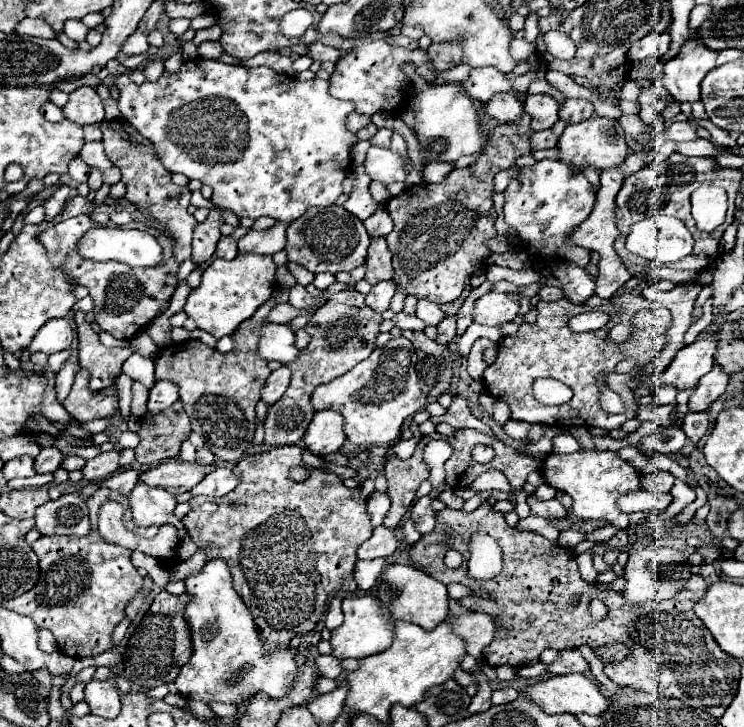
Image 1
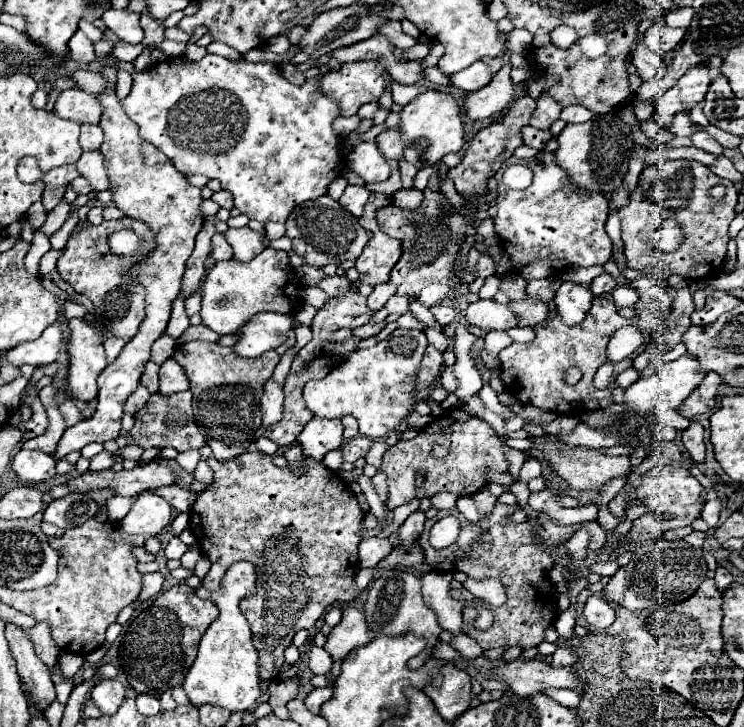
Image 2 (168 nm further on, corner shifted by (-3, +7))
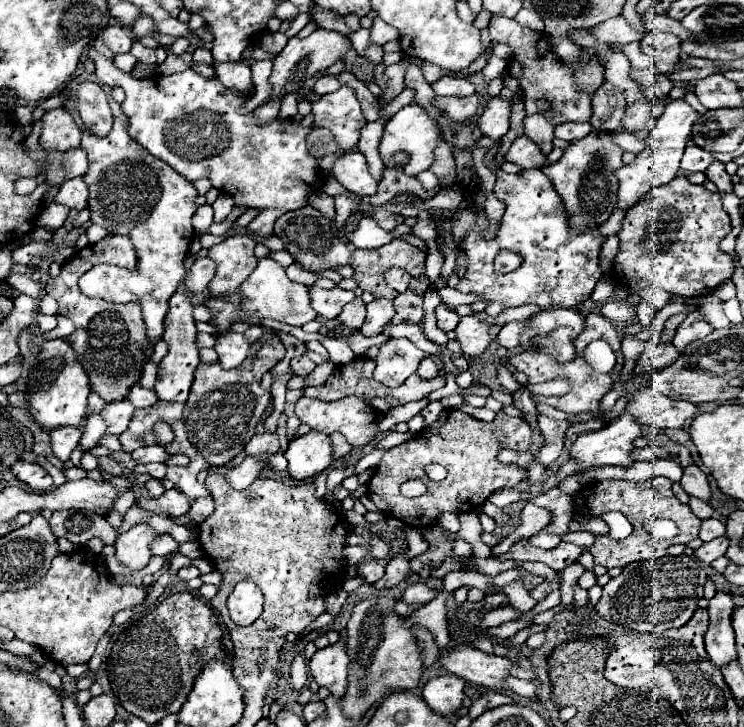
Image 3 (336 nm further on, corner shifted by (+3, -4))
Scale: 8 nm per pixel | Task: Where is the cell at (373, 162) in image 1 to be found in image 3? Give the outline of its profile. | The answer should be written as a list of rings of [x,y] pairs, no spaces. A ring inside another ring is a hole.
[[[346,152],[332,166],[332,176],[356,196],[372,196],[378,182],[370,176],[366,160],[360,152]]]

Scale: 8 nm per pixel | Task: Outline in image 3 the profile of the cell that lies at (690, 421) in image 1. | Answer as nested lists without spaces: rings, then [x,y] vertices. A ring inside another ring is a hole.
[[[690,464],[688,468],[684,468],[684,476],[682,476],[680,484],[688,496],[694,496],[702,502],[710,500],[710,486],[706,480],[706,474],[696,464]]]

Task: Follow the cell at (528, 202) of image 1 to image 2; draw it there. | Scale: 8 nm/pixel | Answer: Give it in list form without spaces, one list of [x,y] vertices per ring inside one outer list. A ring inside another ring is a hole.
[[[540,151],[530,159],[517,160],[513,156],[504,167],[517,163],[534,171],[532,185],[524,191],[514,191],[500,181],[500,195],[496,199],[498,215],[494,219],[496,235],[502,239],[504,251],[512,257],[516,273],[530,281],[556,277],[569,267],[604,265],[612,257],[612,241],[604,231],[608,199],[574,185],[568,173],[556,165],[554,153],[550,151]]]

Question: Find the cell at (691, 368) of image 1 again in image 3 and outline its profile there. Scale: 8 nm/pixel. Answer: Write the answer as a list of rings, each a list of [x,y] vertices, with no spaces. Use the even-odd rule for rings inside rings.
[[[624,410],[624,414],[614,420],[614,422],[608,422],[606,428],[598,430],[598,432],[588,432],[588,434],[582,434],[574,440],[572,448],[570,448],[570,458],[576,460],[576,464],[580,466],[572,476],[568,476],[562,484],[560,484],[560,490],[564,494],[574,494],[578,488],[580,488],[580,476],[582,472],[590,470],[590,468],[596,468],[600,466],[630,466],[634,460],[630,458],[630,452],[632,452],[632,440],[638,438],[642,434],[638,422],[632,418],[632,414],[628,410]]]

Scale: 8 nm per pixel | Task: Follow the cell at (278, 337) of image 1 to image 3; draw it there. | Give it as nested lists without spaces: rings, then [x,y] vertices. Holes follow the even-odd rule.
[[[224,332],[224,334],[216,336],[214,350],[218,354],[220,366],[230,370],[230,368],[236,368],[238,364],[242,364],[246,360],[246,356],[248,356],[248,342],[246,342],[244,334]]]

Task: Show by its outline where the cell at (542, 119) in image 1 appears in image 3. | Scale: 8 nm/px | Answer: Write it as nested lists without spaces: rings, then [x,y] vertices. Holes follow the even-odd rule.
[[[534,114],[524,118],[524,128],[526,128],[526,136],[538,144],[538,148],[542,150],[544,156],[550,154],[550,150],[554,148],[552,140],[554,140],[554,126],[544,118],[544,114]]]

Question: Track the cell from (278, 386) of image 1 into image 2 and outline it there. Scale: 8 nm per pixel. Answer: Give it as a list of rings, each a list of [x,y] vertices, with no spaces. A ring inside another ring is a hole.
[[[270,379],[264,385],[264,395],[260,401],[262,407],[262,423],[264,425],[274,425],[276,421],[282,419],[282,403],[284,403],[284,387],[278,385],[274,379]]]

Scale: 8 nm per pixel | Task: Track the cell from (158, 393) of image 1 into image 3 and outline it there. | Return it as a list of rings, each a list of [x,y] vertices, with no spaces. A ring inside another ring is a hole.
[[[182,286],[170,298],[170,308],[168,308],[168,314],[166,314],[166,332],[164,332],[162,340],[168,344],[168,354],[164,356],[164,360],[158,366],[156,394],[158,394],[160,400],[186,402],[190,386],[194,382],[194,370],[200,362],[200,356],[198,356],[198,346],[196,346],[196,324],[194,324],[194,318],[192,318],[190,296],[182,290]]]

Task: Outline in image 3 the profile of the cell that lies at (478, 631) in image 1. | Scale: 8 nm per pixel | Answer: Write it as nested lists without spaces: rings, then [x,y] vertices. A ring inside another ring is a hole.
[[[424,582],[410,584],[402,594],[402,600],[406,604],[410,604],[410,602],[430,602],[434,598],[436,598],[436,592],[432,588],[428,588]]]

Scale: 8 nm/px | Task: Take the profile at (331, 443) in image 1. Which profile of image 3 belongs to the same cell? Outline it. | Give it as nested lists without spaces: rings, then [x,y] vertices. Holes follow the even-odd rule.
[[[312,430],[290,442],[286,458],[290,478],[308,480],[332,466],[332,446],[326,434]]]

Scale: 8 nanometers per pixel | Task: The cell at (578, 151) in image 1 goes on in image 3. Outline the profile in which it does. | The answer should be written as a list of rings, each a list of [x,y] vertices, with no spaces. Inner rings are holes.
[[[592,132],[586,138],[572,142],[564,150],[560,162],[542,168],[542,172],[552,180],[554,190],[562,196],[562,204],[570,216],[570,228],[574,228],[574,232],[582,232],[582,228],[590,228],[590,224],[600,226],[610,218],[616,208],[618,192],[614,170],[622,166],[622,150],[612,142],[612,138],[604,132]]]

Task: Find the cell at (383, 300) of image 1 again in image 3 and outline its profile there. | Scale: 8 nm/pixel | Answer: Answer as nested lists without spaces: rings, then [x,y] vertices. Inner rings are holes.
[[[376,298],[374,302],[370,302],[366,306],[368,310],[368,316],[366,316],[366,322],[364,326],[360,328],[360,332],[364,336],[378,336],[382,334],[384,326],[394,318],[394,304],[392,300],[384,300],[384,298]]]

